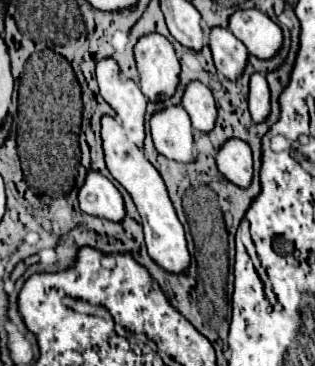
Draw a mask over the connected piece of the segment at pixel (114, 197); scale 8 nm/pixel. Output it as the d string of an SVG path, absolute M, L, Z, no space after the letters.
M92 170L88 172L86 182L78 192L78 200L80 200L80 210L90 216L106 218L110 222L124 220L126 208L124 208L122 194L100 172L92 172Z

